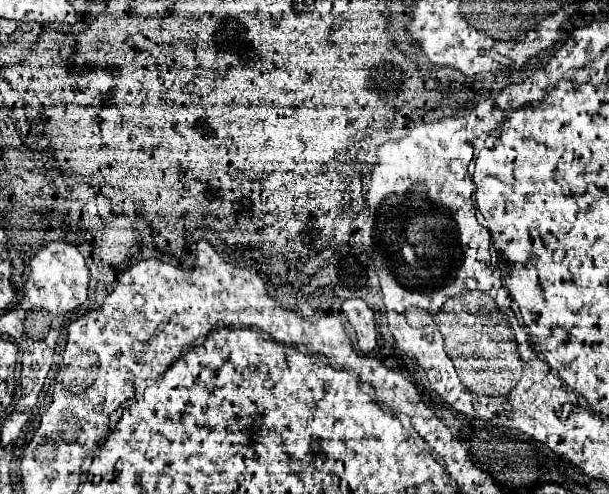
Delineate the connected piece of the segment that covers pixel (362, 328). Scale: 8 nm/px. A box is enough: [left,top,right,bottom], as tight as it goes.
[343,299,377,353]

